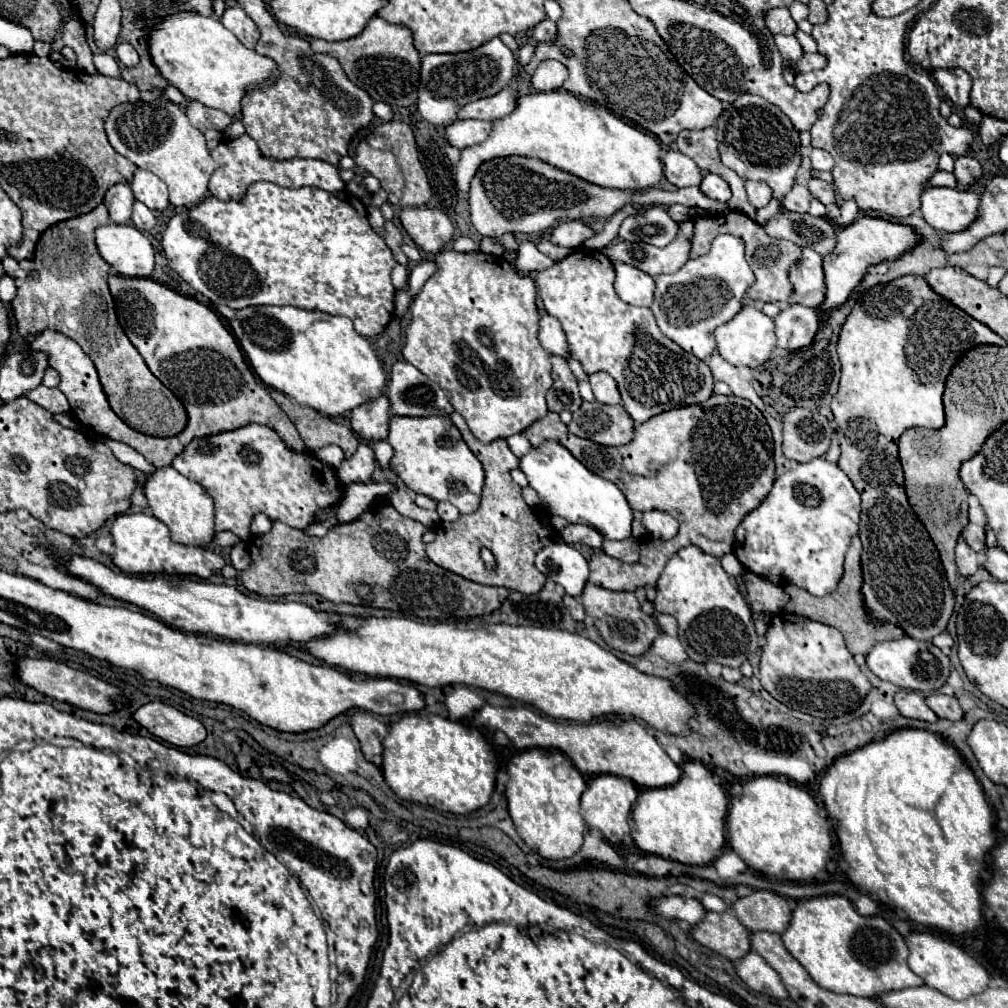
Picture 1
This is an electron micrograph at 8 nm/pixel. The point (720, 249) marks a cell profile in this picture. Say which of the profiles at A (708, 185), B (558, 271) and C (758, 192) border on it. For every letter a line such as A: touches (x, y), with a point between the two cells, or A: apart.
A: apart
B: touches (671, 339)
C: apart

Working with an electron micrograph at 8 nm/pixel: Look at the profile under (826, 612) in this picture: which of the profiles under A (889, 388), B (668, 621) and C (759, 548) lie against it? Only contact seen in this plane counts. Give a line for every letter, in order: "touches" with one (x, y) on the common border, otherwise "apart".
A: touches (878, 621)
B: apart
C: touches (838, 582)

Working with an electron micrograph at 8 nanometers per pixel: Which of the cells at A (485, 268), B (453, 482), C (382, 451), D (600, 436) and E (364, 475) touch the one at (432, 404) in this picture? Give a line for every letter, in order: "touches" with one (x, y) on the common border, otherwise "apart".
A: touches (433, 380)
B: touches (422, 416)
C: apart
D: apart
E: apart

